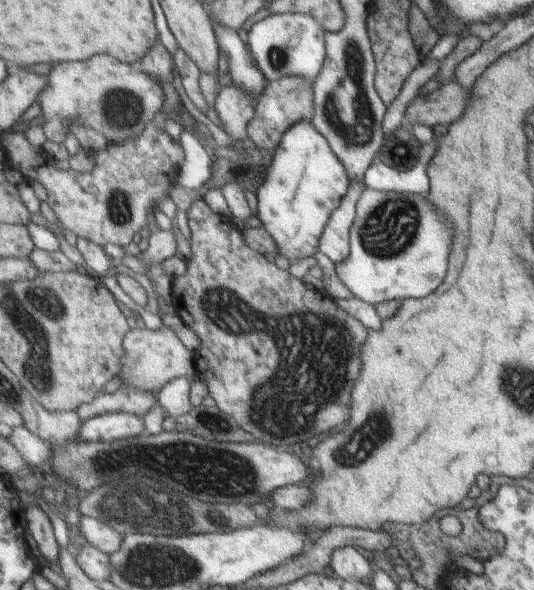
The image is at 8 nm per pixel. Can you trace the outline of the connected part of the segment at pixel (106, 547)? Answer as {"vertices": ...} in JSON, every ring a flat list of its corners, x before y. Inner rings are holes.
{"vertices":[[81,516,79,530,88,545,95,546,105,554,112,555,120,549,123,535,109,524]]}

